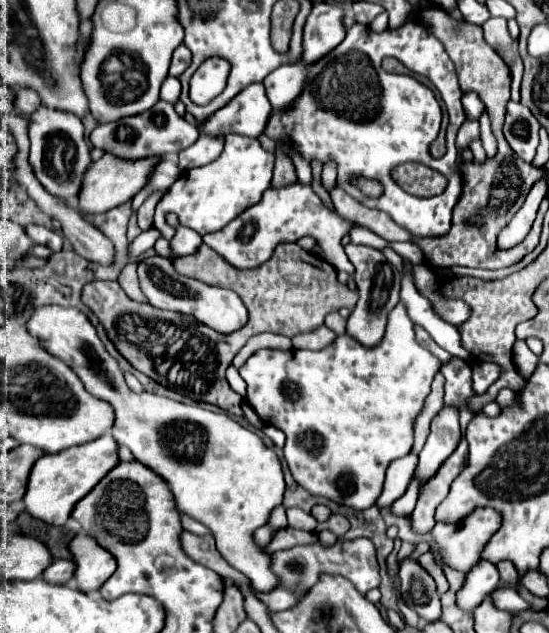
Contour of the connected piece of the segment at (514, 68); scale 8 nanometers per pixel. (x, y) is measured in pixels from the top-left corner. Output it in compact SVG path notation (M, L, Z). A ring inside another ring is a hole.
M488 19L482 25L482 29L484 29L484 39L506 61L512 79L510 91L511 100L519 102L524 65L518 52L518 40L510 37L508 27L506 27L506 19Z

